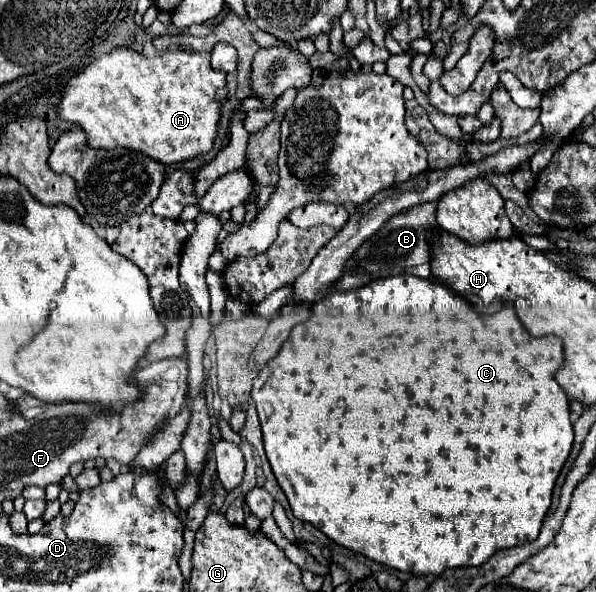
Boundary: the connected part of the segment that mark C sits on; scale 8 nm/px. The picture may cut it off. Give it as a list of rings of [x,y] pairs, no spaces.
[[[401,273],[395,277],[385,277],[379,281],[371,281],[363,287],[351,289],[351,291],[335,291],[329,293],[323,301],[317,301],[311,307],[311,317],[299,325],[295,325],[291,329],[291,335],[287,337],[287,341],[281,345],[281,351],[275,359],[269,361],[269,365],[257,375],[257,379],[253,381],[253,391],[251,397],[255,399],[255,406],[258,413],[259,421],[261,421],[261,431],[263,431],[263,443],[265,443],[265,453],[267,459],[271,463],[271,469],[277,477],[279,487],[283,489],[283,493],[289,499],[291,511],[297,519],[313,523],[319,531],[323,531],[329,539],[333,539],[337,545],[343,545],[359,555],[365,555],[381,565],[399,569],[399,571],[407,571],[413,575],[441,575],[445,569],[451,567],[463,567],[463,565],[481,565],[483,561],[487,561],[493,553],[497,553],[499,549],[509,549],[515,545],[523,545],[527,541],[533,541],[539,535],[543,517],[547,513],[547,509],[551,507],[551,495],[553,495],[553,487],[555,481],[563,469],[565,459],[569,457],[571,445],[573,445],[573,425],[569,421],[569,399],[565,395],[565,391],[561,389],[561,385],[555,381],[555,371],[561,367],[563,363],[563,343],[559,337],[555,335],[545,335],[545,337],[531,337],[525,327],[521,325],[521,321],[515,315],[513,307],[503,307],[497,313],[492,315],[475,315],[475,309],[471,309],[471,305],[467,305],[467,301],[463,301],[463,297],[459,297],[457,293],[451,293],[451,289],[443,287],[441,283],[429,281],[429,279],[421,279],[415,277],[411,273]]]

